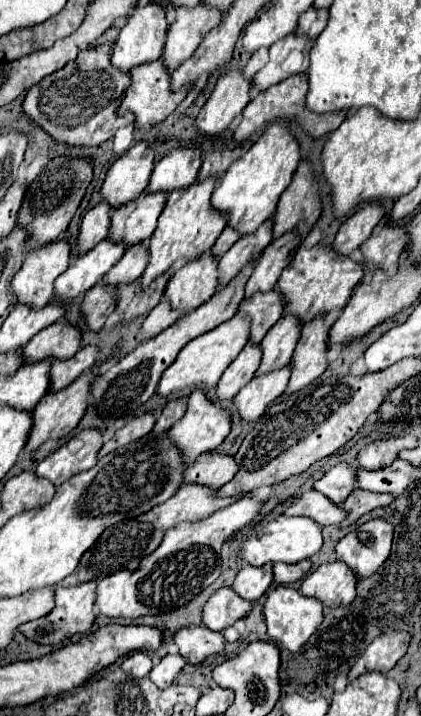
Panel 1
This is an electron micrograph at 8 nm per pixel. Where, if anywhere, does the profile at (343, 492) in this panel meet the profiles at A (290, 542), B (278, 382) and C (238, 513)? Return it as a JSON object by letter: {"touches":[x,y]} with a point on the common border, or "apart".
{"A":"apart","B":"apart","C":"apart"}

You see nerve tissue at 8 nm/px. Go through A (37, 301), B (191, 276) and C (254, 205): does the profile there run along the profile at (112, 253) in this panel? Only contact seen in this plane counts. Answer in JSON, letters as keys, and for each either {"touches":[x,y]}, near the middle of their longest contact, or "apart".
{"A":{"touches":[56,279]},"B":"apart","C":"apart"}

